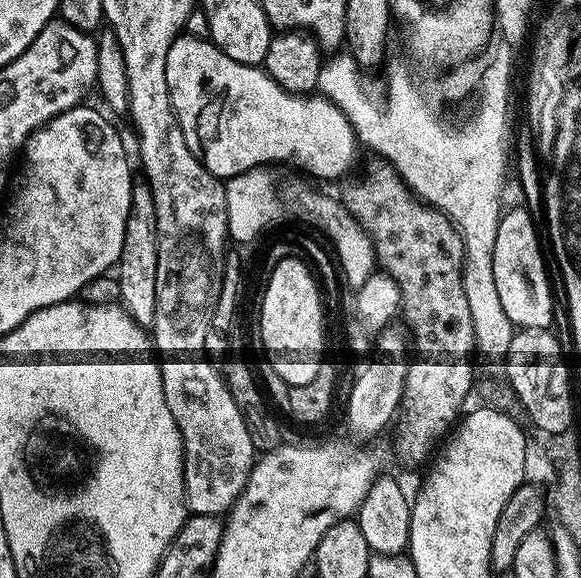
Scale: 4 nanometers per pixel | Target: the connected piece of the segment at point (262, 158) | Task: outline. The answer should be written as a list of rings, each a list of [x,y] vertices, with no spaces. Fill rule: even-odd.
[[[179,35],[169,47],[165,78],[176,121],[185,135],[189,151],[193,151],[195,158],[217,178],[236,177],[250,169],[271,167],[274,161],[284,161],[287,165],[304,169],[311,177],[335,181],[355,165],[355,156],[361,150],[355,129],[328,97],[286,93],[266,69],[229,59],[229,55],[209,39]]]

